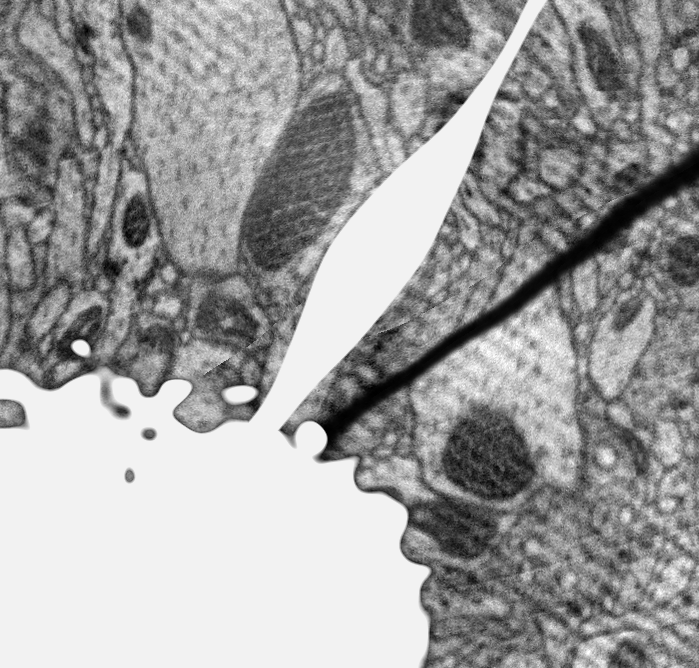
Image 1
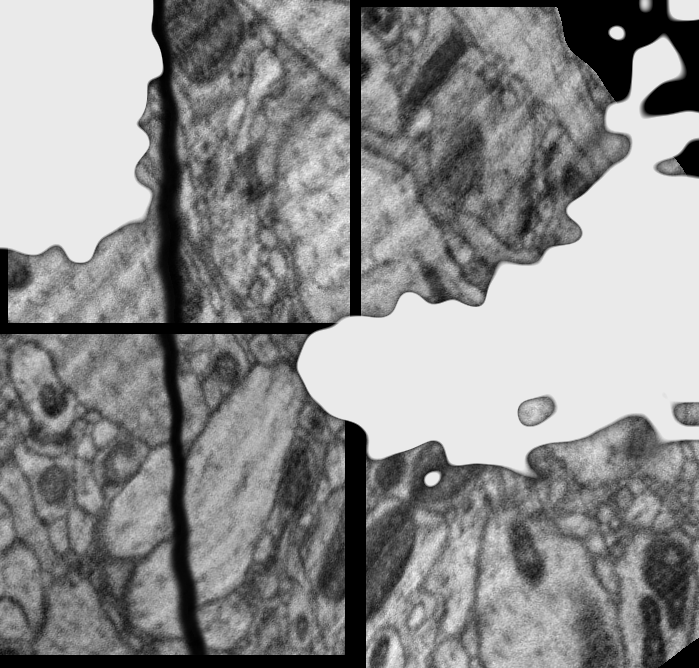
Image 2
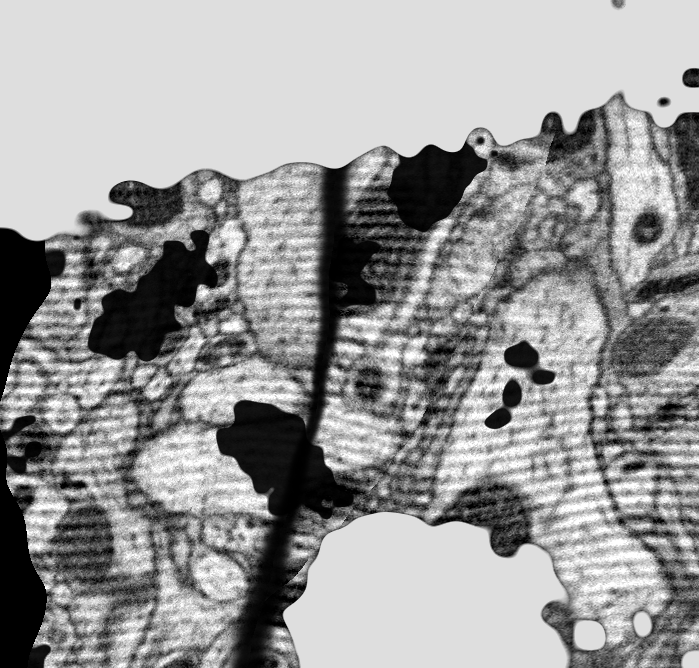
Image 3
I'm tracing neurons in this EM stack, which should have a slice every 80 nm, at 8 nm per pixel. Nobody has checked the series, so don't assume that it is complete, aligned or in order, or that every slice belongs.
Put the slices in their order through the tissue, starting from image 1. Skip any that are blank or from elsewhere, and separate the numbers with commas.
1, 3, 2

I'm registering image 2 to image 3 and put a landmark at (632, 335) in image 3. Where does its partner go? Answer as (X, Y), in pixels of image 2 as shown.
(434, 163)

